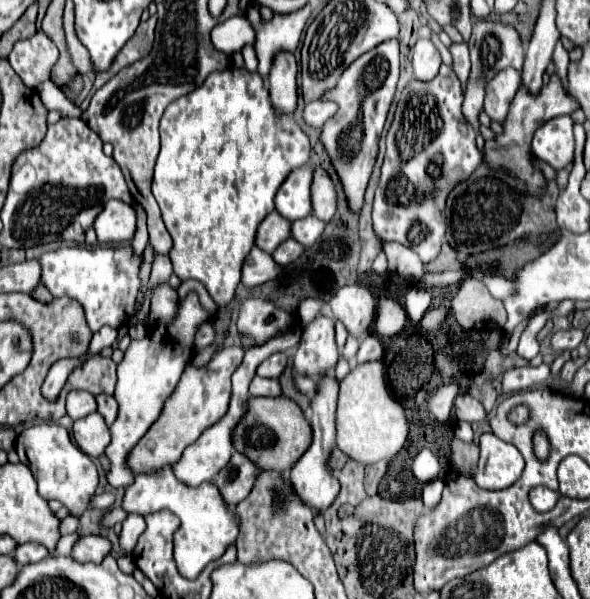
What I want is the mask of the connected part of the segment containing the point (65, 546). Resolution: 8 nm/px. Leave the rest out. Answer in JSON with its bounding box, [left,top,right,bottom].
[49,533,79,556]

